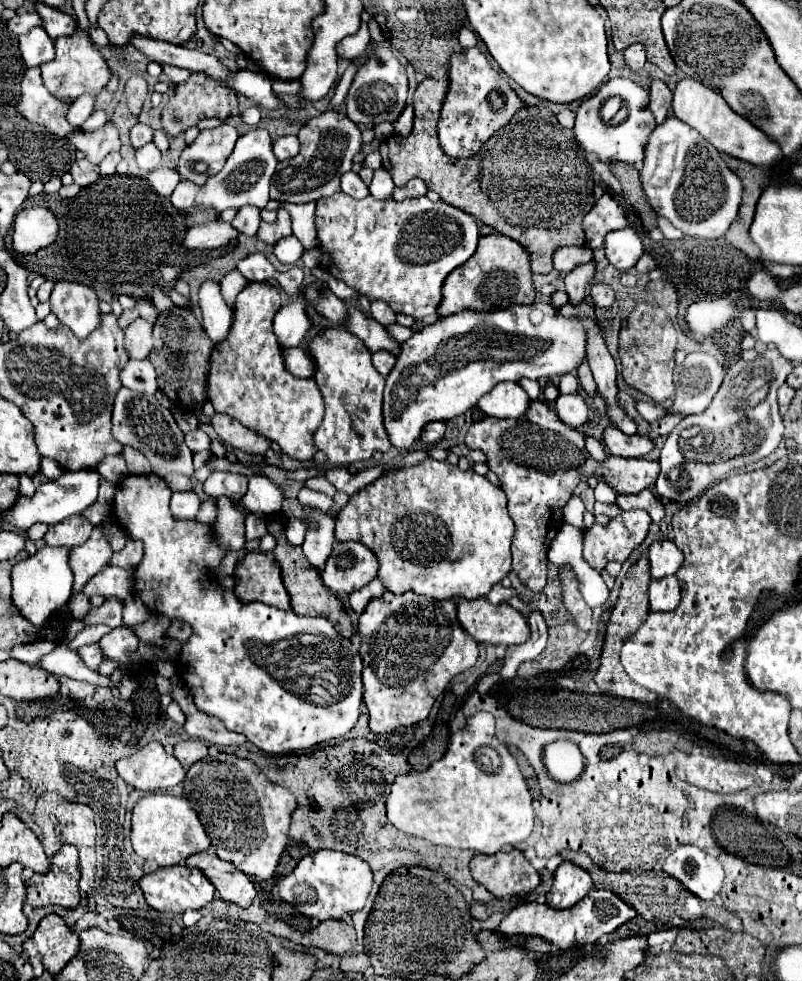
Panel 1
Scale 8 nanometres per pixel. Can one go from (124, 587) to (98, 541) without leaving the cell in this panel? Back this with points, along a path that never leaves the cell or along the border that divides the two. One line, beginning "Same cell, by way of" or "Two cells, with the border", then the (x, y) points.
Two cells, with the border (81, 592), (81, 590), (84, 588), (84, 585), (86, 585), (86, 583), (94, 575), (96, 575), (96, 573), (99, 573), (106, 565), (110, 564)

